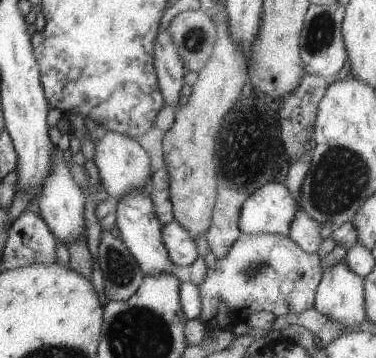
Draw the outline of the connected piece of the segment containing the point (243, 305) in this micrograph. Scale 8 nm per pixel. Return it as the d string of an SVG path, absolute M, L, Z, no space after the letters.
M240 233L228 252L216 259L214 266L205 272L203 282L196 284L201 298L201 311L197 318L203 323L205 333L231 329L260 310L272 312L275 317L308 310L313 306L315 290L323 273L320 260L316 253L304 252L288 236Z

